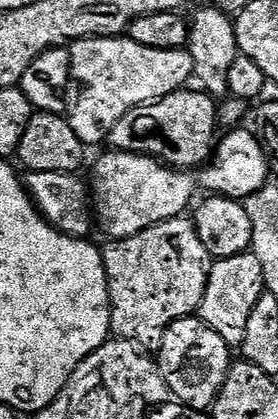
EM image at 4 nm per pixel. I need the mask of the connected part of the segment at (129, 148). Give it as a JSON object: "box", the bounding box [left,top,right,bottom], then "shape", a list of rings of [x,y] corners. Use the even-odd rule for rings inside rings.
{"box":[107,90,218,170],"shape":[[[203,90],[170,93],[166,98],[130,110],[114,126],[107,143],[117,152],[150,156],[175,170],[196,170],[209,163],[218,144],[218,104]]]}

